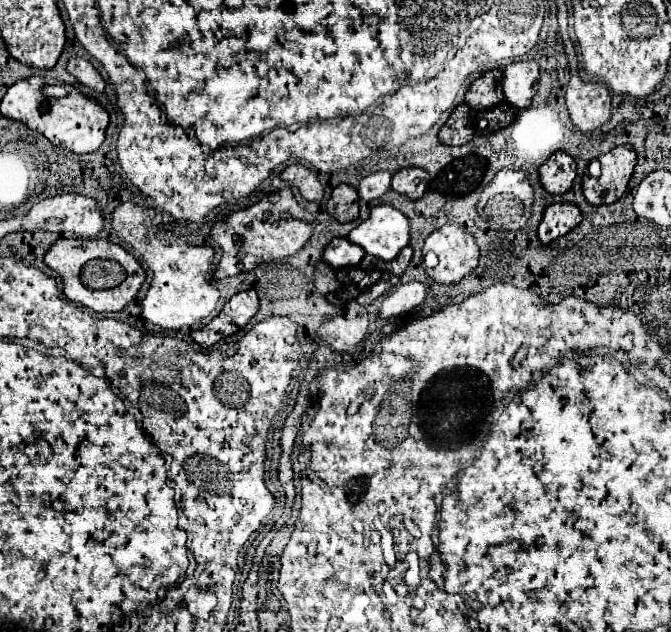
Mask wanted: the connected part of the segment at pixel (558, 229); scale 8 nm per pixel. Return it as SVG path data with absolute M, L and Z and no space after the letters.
M550 204L540 220L538 226L538 240L542 244L548 244L552 240L556 240L558 236L564 236L566 232L570 232L576 224L580 224L582 216L580 210L574 204Z

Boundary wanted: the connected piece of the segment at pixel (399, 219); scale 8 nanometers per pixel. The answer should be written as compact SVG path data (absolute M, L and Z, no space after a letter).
M374 206L370 216L356 226L346 240L358 244L366 254L382 260L394 260L408 246L408 218L392 206Z

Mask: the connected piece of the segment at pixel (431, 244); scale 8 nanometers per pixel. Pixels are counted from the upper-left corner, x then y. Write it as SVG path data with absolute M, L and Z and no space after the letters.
M446 224L438 230L434 230L422 247L424 255L421 266L425 272L438 284L458 284L464 276L468 276L478 266L480 250L472 238L472 234L458 226L458 224Z

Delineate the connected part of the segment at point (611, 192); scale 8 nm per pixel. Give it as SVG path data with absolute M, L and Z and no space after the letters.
M618 146L612 152L602 154L598 162L602 174L594 178L586 172L582 178L582 194L592 206L612 204L624 194L636 166L636 152L630 146Z

